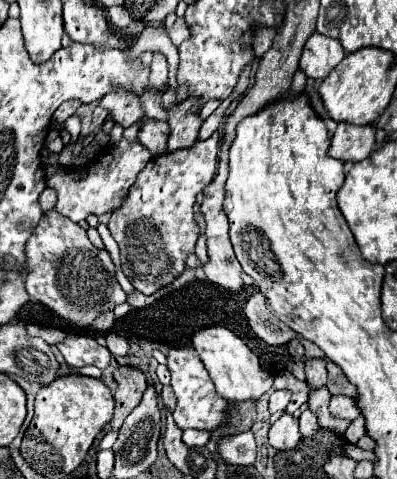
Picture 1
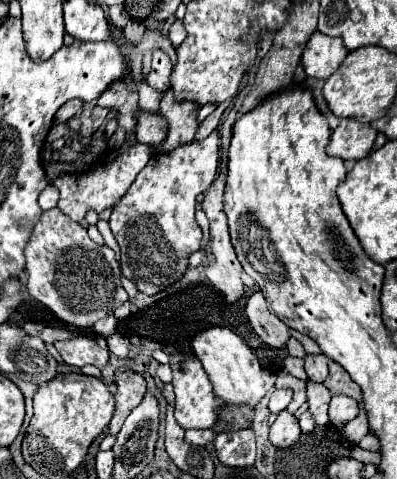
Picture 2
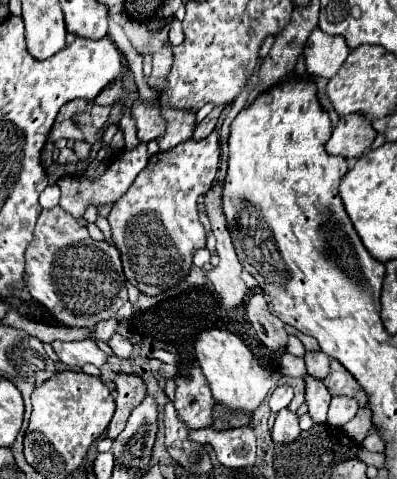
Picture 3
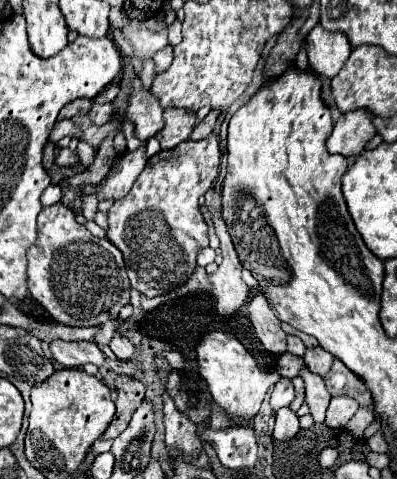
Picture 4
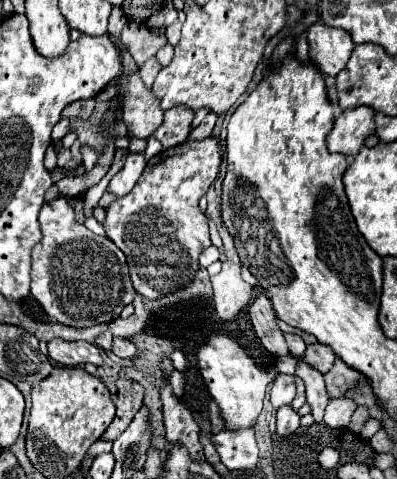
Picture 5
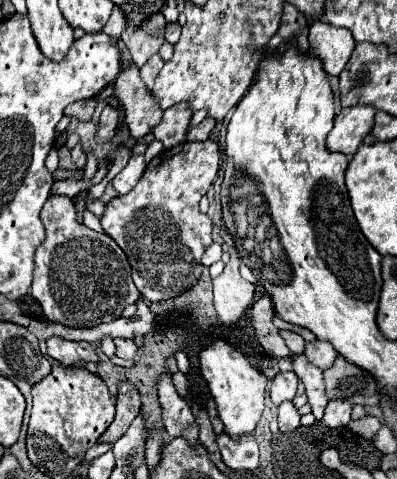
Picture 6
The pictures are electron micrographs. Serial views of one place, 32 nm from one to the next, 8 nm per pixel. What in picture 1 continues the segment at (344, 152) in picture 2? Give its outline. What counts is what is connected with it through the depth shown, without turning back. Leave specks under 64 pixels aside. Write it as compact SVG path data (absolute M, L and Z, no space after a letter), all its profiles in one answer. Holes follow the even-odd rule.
M340 122L332 136L328 154L342 162L360 162L370 156L374 148L374 138L376 138L374 126L358 126L358 124Z

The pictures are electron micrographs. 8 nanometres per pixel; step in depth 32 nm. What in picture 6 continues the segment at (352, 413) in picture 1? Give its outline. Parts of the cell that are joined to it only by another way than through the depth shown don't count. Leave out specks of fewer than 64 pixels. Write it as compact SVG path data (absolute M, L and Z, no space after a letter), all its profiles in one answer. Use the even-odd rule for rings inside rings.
M330 400L322 420L324 420L324 424L328 428L340 428L340 426L346 426L350 422L350 412L352 412L352 404L350 402Z

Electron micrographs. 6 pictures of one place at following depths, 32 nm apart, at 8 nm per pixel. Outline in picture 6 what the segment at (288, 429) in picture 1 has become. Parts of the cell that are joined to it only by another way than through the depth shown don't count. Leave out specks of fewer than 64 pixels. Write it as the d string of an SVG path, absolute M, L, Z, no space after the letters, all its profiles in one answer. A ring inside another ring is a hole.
M290 400L278 406L278 424L280 424L280 432L292 432L294 428L300 426L298 408Z

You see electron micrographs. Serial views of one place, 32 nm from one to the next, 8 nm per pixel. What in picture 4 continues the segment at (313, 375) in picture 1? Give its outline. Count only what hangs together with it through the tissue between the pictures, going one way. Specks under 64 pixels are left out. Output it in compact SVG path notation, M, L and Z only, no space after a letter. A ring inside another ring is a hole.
M314 346L314 348L308 348L308 350L306 350L304 362L306 362L306 366L308 366L312 372L316 372L316 374L320 374L320 376L326 376L326 374L330 372L330 368L332 368L334 356L332 356L328 350L324 350L322 346Z

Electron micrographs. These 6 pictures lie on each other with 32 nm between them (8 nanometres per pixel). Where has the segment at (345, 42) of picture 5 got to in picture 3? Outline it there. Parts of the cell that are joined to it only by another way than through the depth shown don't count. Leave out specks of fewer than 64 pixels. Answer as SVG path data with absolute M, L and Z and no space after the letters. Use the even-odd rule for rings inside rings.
M314 28L304 48L308 74L330 80L340 70L348 54L350 54L350 48L344 36L332 36L322 32L320 28Z

